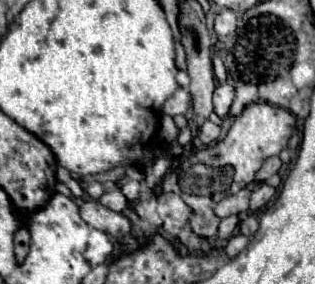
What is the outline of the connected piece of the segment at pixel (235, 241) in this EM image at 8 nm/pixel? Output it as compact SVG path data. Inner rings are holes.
M238 233L238 235L230 237L230 241L228 241L228 245L226 245L226 255L228 255L228 257L236 257L246 245L248 245L248 237L246 237L246 235Z

